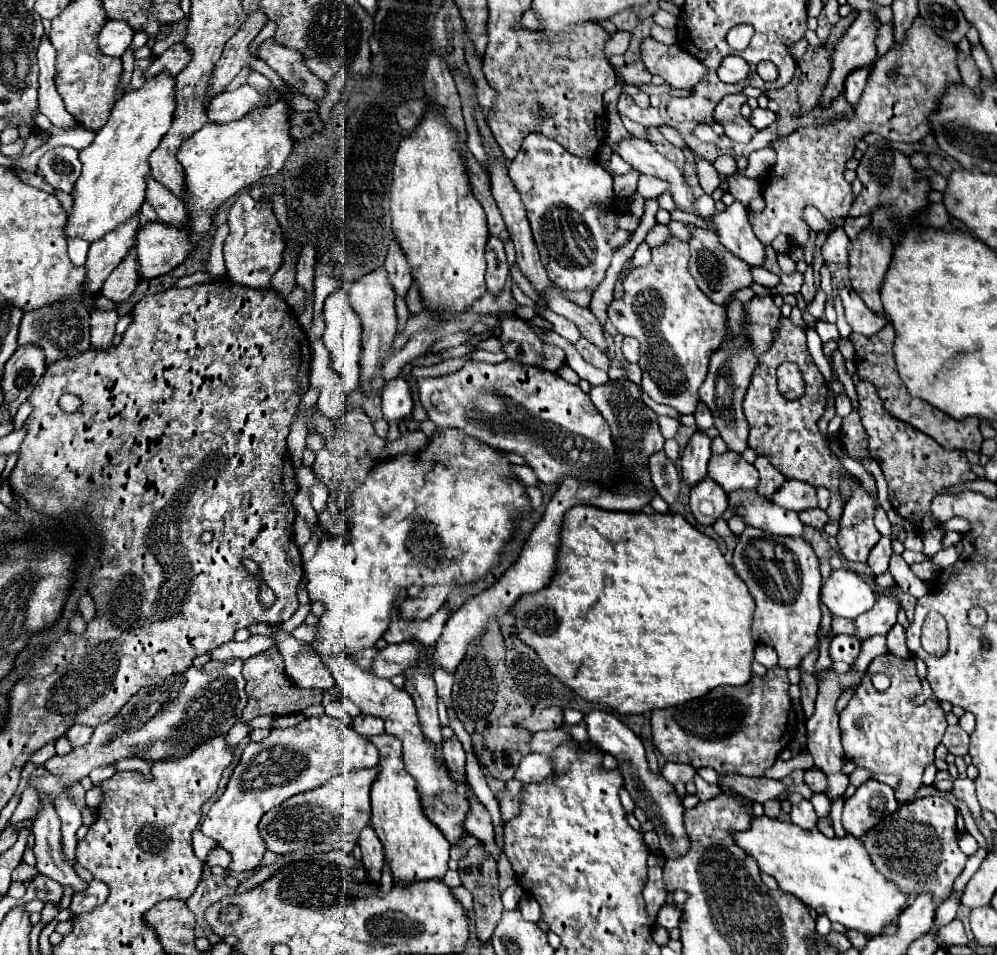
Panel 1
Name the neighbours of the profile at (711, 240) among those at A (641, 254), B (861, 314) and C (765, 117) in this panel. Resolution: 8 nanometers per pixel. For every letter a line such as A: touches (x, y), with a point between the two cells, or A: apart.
A: apart
B: apart
C: apart

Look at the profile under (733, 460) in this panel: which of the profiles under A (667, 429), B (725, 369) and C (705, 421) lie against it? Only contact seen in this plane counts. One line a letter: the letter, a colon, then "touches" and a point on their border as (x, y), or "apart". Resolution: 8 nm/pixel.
A: apart
B: touches (734, 451)
C: apart

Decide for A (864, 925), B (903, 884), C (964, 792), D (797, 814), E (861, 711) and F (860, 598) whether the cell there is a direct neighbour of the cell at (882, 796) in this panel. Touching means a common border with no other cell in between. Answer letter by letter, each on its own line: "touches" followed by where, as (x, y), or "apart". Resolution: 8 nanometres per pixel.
A: touches (852, 834)
B: touches (879, 821)
C: apart
D: apart
E: touches (895, 797)
F: apart

